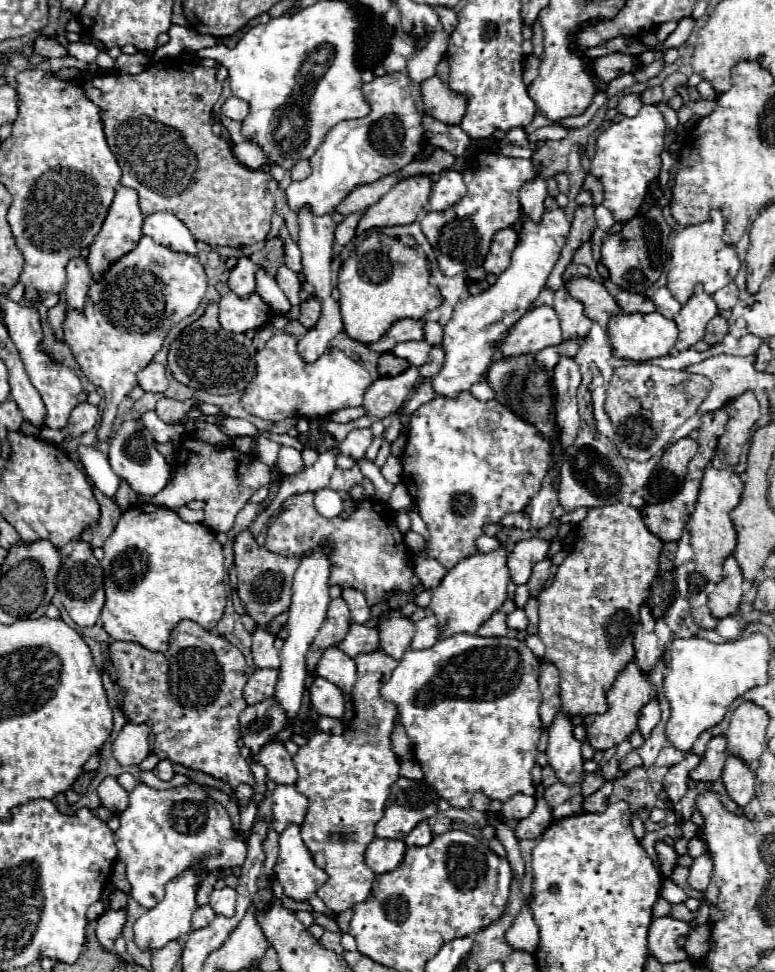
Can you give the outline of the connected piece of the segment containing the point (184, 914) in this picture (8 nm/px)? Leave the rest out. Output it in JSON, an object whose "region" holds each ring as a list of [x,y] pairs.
{"region":[[[201,862],[193,864],[189,870],[181,872],[179,876],[175,876],[167,886],[165,886],[165,898],[149,908],[143,916],[137,918],[133,930],[135,930],[135,942],[137,946],[145,948],[145,950],[153,950],[153,948],[163,948],[167,942],[175,940],[175,938],[181,938],[183,934],[189,934],[191,932],[191,916],[197,908],[197,890],[203,882],[203,876],[205,876],[205,868]]]}

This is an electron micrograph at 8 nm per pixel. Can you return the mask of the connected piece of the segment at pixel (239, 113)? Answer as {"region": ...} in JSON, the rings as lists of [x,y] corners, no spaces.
{"region":[[[237,96],[227,98],[221,106],[221,114],[231,118],[231,120],[237,120],[237,122],[241,122],[247,116],[247,110],[249,110],[249,104]]]}

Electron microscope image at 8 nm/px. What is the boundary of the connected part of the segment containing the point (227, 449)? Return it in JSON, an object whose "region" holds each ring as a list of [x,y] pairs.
{"region":[[[185,438],[179,446],[177,468],[175,468],[171,482],[159,494],[155,494],[151,498],[151,502],[157,506],[163,506],[163,508],[169,508],[169,510],[177,510],[177,508],[189,504],[191,500],[203,500],[207,504],[205,506],[205,524],[215,532],[229,532],[233,522],[235,522],[237,512],[247,504],[247,500],[261,486],[269,484],[269,478],[271,478],[271,468],[267,464],[263,464],[261,460],[257,460],[253,454],[241,454],[233,446],[223,446],[223,450],[221,450],[221,448],[215,448],[215,446],[211,446],[199,438]]]}

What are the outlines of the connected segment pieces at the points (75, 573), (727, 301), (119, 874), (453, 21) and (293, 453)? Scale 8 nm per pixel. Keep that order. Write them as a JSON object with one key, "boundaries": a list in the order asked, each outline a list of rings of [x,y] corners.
{"boundaries":[[[[85,540],[73,542],[73,552],[65,558],[61,564],[61,570],[57,574],[57,590],[61,596],[61,602],[71,616],[71,620],[79,626],[93,626],[99,620],[105,592],[103,592],[103,572],[99,560],[93,556],[93,548]]],[[[729,282],[727,286],[719,288],[713,294],[713,300],[715,300],[719,310],[731,310],[735,306],[735,302],[737,302],[737,286],[735,286],[735,282]]],[[[121,860],[115,862],[113,866],[113,874],[111,874],[111,882],[117,890],[123,890],[123,892],[129,892],[129,882],[127,882],[127,876],[125,876],[125,864]]],[[[437,6],[435,12],[437,12],[437,16],[439,16],[439,22],[441,22],[443,30],[445,30],[447,34],[451,34],[451,32],[455,30],[457,22],[459,22],[459,20],[457,20],[457,14],[455,14],[451,8],[445,8],[445,6]]],[[[287,446],[281,448],[281,452],[279,452],[279,456],[277,456],[277,466],[279,466],[279,470],[281,470],[285,476],[297,474],[297,472],[301,472],[301,470],[305,468],[303,458],[301,458],[301,452],[295,450],[295,448],[287,448]]]]}

